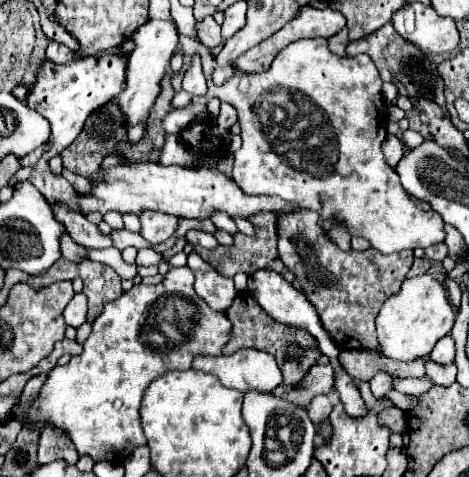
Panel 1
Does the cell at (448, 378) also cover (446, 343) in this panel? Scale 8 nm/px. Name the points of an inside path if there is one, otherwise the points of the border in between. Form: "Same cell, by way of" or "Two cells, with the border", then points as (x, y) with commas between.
Two cells, with the border (429, 357), (433, 362), (442, 365), (449, 365), (454, 363)

